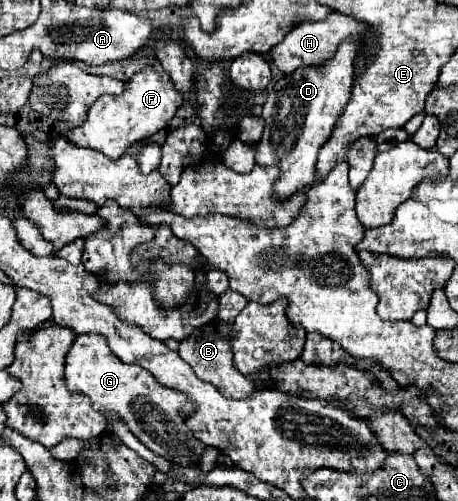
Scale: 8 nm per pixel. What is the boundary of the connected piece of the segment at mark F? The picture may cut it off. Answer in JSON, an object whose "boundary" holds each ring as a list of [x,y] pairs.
{"boundary":[[[147,68],[137,72],[129,82],[121,96],[101,96],[93,106],[89,118],[81,126],[67,124],[63,136],[75,146],[87,146],[93,150],[103,152],[107,158],[117,160],[121,154],[139,140],[149,138],[151,134],[159,132],[183,104],[183,98],[173,88],[167,72]]]}

